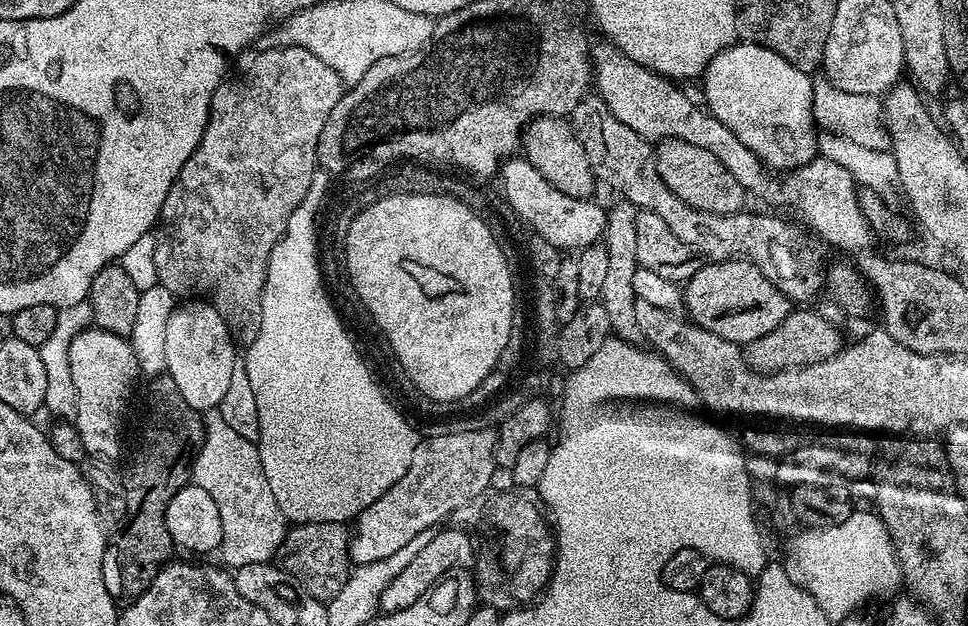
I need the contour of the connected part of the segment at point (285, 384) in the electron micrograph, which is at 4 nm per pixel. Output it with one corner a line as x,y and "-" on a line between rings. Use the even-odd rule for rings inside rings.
320,174
312,177
310,190
306,190
306,196
296,207
294,214
290,214
290,222
286,226
282,238
270,254
268,273
262,294
262,326
258,330
258,338
254,338
254,342
247,345
248,356
243,357
246,374
249,375
250,386
253,387
257,403
258,426
260,427
258,447
262,458
262,470
266,474
266,482
270,482
270,490
274,493
274,502
278,502
285,521
291,522
293,525
306,523
343,524
355,521
362,510
366,510
375,500
382,498
382,494
386,494
386,490
390,490
390,486
394,486
394,482
398,482
398,478
402,478
402,474
406,474
406,470
410,466
410,458
414,458
414,450
418,443
417,429
411,429
407,424
404,424
403,420
396,416
396,412
381,399
377,388
373,387
368,372
365,372
364,365
361,364
360,360
357,360
356,352
352,350
352,345
345,339
340,324
336,323
332,310
328,303
325,303
324,293
320,290
316,266
313,264
312,217
317,203
326,198
323,178
325,179

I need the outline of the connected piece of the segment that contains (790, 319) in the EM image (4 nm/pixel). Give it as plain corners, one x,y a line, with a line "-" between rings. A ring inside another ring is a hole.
792,310
781,324
770,330
770,334
762,334
762,338
746,345
743,354
753,372
772,374
768,372
784,372
799,364
824,364
839,354
843,344
839,330
826,317
819,316
816,312

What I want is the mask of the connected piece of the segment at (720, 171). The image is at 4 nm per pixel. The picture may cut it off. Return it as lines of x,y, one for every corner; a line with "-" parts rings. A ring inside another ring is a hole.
667,139
655,149
655,154
662,182
666,182
666,186
674,190
674,194
678,194
682,202
709,214
725,216
745,211
744,188
738,182
738,178
734,178
734,174
730,174
730,170
726,170
726,166
722,166
722,162
710,150
704,150
702,146
690,142

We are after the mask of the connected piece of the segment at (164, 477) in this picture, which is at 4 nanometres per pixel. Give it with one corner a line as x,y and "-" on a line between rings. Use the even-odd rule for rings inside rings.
160,374
157,380
149,382
148,405
144,412
140,441
132,456
132,473
123,481
124,529
105,543
102,558
106,590
110,590
112,599
120,606
137,600
148,589
150,574
169,559
167,545
170,540
165,533
164,513
171,499
189,483
194,453
204,441
205,421
201,413
192,409
186,398
178,394
167,374

